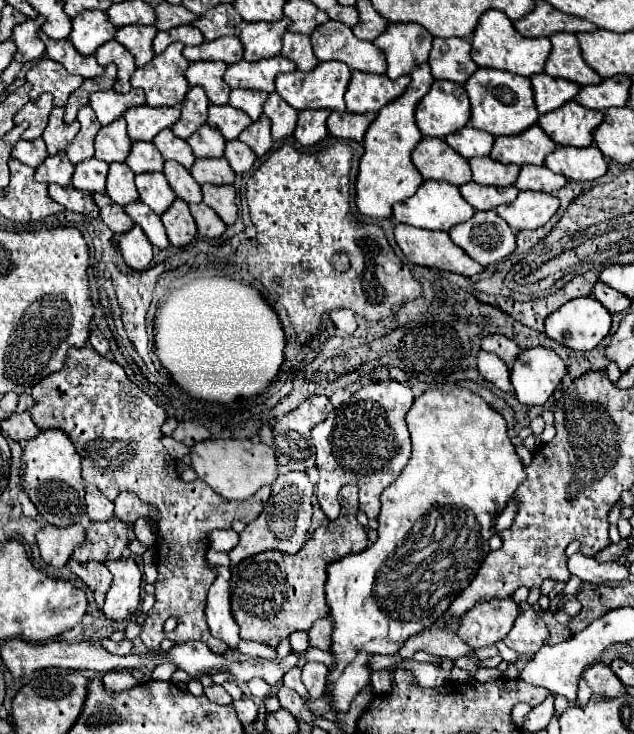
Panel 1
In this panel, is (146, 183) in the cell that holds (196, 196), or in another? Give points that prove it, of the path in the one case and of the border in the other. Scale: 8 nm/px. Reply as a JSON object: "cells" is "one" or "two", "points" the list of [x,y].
{"cells":"two","points":[[163,172],[165,179],[168,180],[168,184],[170,184],[172,190],[174,190],[177,197]]}

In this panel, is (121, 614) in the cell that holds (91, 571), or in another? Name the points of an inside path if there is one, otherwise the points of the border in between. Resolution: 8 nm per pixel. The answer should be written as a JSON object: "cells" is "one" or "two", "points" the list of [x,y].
{"cells":"two","points":[[104,563],[108,567],[108,570],[111,572],[112,575],[112,583],[110,584],[110,588],[108,588],[108,591],[105,593],[105,595]]}

